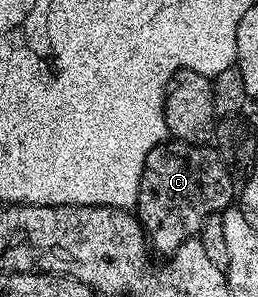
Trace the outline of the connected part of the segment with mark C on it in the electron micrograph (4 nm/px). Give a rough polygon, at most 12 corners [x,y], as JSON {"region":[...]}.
{"region":[[165,139],[134,206],[171,255],[233,204],[215,148]]}

